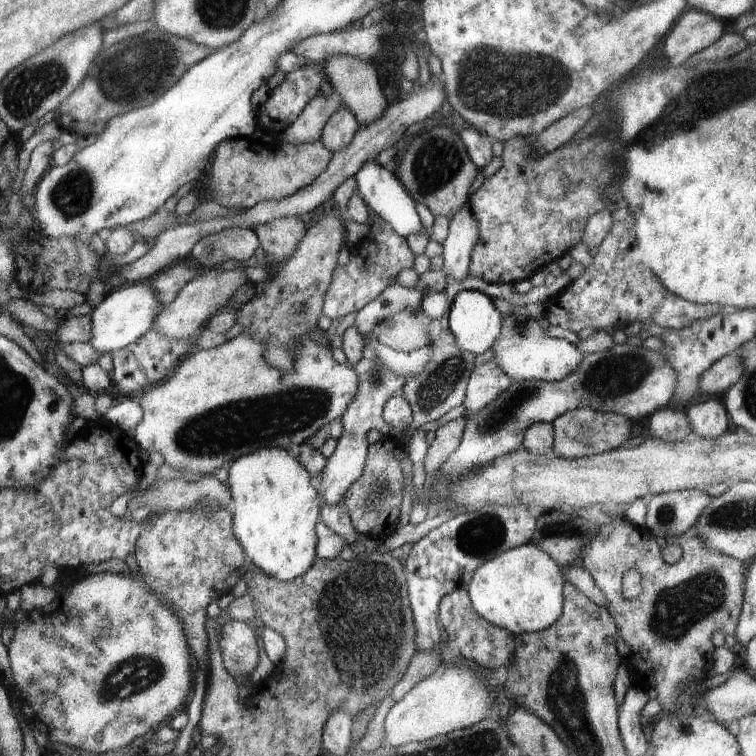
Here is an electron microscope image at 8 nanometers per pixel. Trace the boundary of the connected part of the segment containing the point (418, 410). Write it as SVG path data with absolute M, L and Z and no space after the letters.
M442 331L438 340L430 344L430 360L416 376L408 378L400 393L410 404L413 414L412 428L418 429L426 422L438 420L446 412L463 404L467 384L474 368L475 354L462 350L452 332Z

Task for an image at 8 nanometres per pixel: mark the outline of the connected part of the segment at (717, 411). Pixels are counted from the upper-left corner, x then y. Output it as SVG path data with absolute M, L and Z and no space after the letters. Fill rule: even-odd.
M717 400L700 402L686 408L688 422L692 426L690 437L718 438L733 428L725 406Z

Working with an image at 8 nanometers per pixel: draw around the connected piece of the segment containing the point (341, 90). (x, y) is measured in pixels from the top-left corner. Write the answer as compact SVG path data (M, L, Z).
M330 56L322 62L322 73L336 91L339 99L354 113L359 126L368 126L384 114L388 104L380 88L376 68L370 61L354 56Z

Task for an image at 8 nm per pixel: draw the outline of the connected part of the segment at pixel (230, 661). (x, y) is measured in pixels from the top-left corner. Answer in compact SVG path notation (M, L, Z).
M232 619L221 628L218 637L223 665L230 676L248 676L256 670L260 654L256 634L249 623Z

